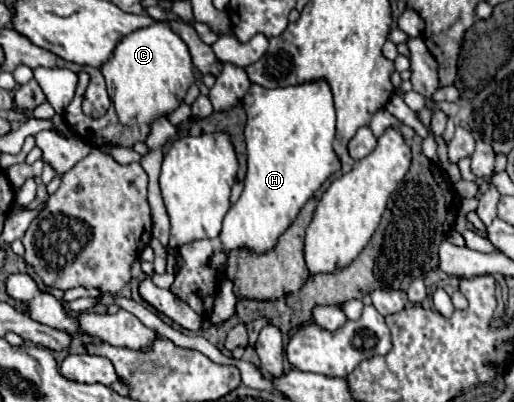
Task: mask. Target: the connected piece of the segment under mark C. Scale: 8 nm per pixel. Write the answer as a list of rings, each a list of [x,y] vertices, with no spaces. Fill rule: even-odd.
[[[168,17],[154,21],[152,25],[136,29],[130,35],[122,37],[112,57],[100,67],[100,71],[104,77],[112,77],[112,83],[114,83],[112,105],[118,115],[116,131],[106,131],[106,127],[104,129],[94,127],[94,119],[88,119],[82,113],[80,93],[76,93],[76,97],[64,111],[64,121],[74,127],[78,137],[82,137],[84,141],[92,141],[96,145],[112,141],[112,143],[130,147],[134,141],[144,139],[148,125],[156,117],[168,115],[170,111],[174,111],[182,103],[186,89],[194,83],[194,65],[192,65],[188,45],[182,41],[178,33],[170,29]],[[132,129],[136,129],[136,135],[132,133]]]

